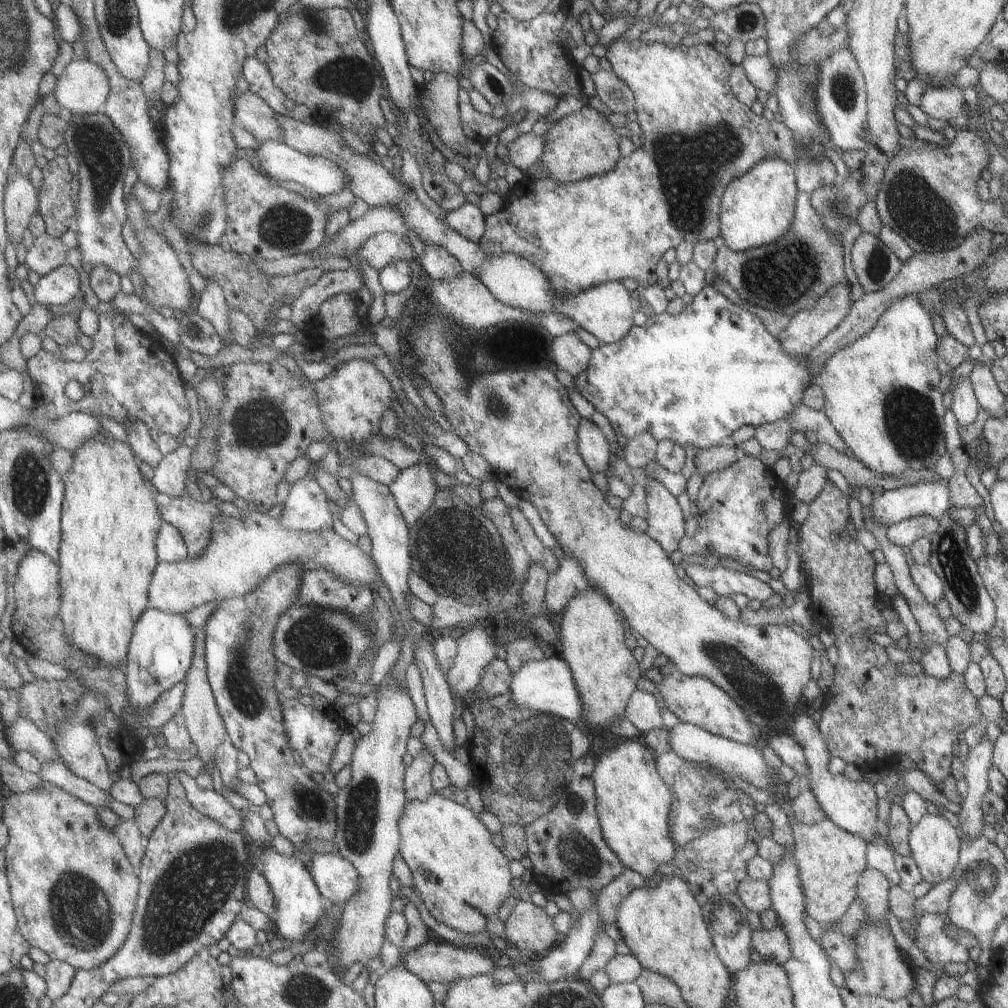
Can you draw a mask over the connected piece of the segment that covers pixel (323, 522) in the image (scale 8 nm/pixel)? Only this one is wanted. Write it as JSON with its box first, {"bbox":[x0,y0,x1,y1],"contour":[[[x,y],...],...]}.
{"bbox":[278,476,334,532],"contour":[[[306,476],[295,483],[289,491],[278,522],[288,530],[304,532],[332,528],[334,514],[330,514],[330,499],[318,478]]]}

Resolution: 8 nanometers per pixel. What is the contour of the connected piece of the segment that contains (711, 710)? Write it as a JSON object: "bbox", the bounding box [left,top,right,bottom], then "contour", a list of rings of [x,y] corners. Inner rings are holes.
{"bbox":[644,654,760,745],"contour":[[[658,654],[656,661],[646,670],[644,676],[656,685],[661,703],[672,714],[675,714],[681,722],[690,723],[702,730],[706,730],[709,734],[731,739],[746,745],[757,745],[760,743],[758,735],[752,728],[752,724],[748,722],[748,716],[744,714],[744,710],[740,710],[740,706],[736,706],[736,702],[724,690],[721,690],[720,686],[712,684],[708,678],[684,676],[662,654]],[[665,665],[668,665],[670,668],[670,676],[668,677],[661,674],[661,669]]]}

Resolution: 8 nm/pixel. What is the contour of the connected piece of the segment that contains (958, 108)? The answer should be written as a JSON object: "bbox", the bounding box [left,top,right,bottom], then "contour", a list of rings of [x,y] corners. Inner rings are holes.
{"bbox":[919,87,966,121],"contour":[[[934,87],[926,90],[919,99],[920,110],[927,116],[943,121],[951,121],[958,118],[964,110],[966,100],[960,88]]]}

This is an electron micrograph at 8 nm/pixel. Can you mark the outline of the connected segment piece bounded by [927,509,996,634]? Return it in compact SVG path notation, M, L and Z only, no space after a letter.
M950 509L938 518L938 529L929 537L931 554L927 564L940 578L944 586L945 599L950 603L954 618L972 633L987 634L996 622L994 602L986 592L978 572L977 562L968 553L965 542L966 526L959 521L954 522L948 512Z

